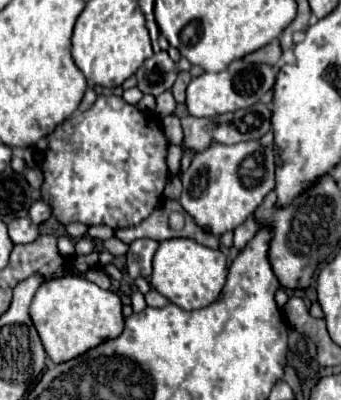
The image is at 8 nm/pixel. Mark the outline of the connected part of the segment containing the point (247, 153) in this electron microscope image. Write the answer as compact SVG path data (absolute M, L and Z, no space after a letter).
M257 140L239 144L211 144L205 152L193 156L191 166L181 174L183 194L179 204L195 220L197 226L209 228L221 236L243 224L263 198L275 188L275 154L273 148L261 146Z

